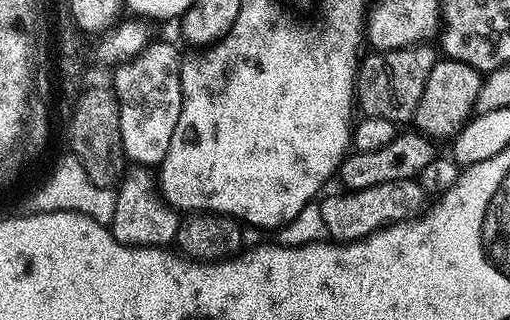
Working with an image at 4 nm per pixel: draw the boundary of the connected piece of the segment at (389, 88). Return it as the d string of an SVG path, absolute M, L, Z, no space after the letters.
M426 42L412 44L409 48L392 48L390 52L374 51L369 55L373 56L366 55L357 70L356 107L360 111L362 108L365 116L387 118L387 122L398 126L408 125L415 114L415 106L419 106L419 98L423 98L423 86L427 86L431 66L438 62L438 49Z

